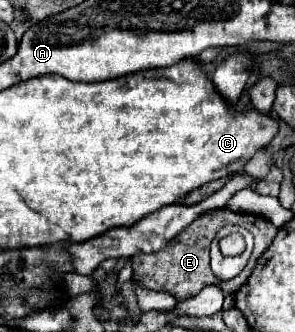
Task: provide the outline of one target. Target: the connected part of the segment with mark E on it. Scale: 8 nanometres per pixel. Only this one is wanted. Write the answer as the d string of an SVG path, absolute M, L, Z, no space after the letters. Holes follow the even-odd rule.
M214 209L208 213L202 213L198 219L194 219L184 231L180 231L174 241L168 241L168 245L156 253L138 253L132 257L132 281L138 283L144 289L150 291L164 291L170 293L172 297L176 297L176 301L186 301L194 295L200 293L200 289L204 289L206 285L218 285L224 293L224 297L228 297L230 293L238 291L242 285L246 284L256 259L270 247L270 229L264 229L264 219L258 219L256 215L246 215L246 213L232 213L228 209ZM224 225L242 225L244 229L248 229L256 243L254 243L254 253L250 257L250 267L245 267L244 270L236 277L222 281L218 277L214 277L212 269L210 269L210 241L214 239L214 233L224 227Z

